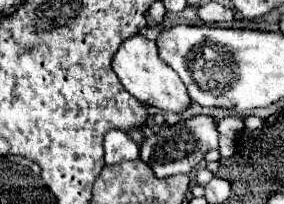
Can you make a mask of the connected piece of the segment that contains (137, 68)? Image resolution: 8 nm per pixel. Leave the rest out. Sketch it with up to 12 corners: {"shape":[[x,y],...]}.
{"shape":[[124,40],[112,60],[142,104],[182,114],[192,104],[154,40]]}

